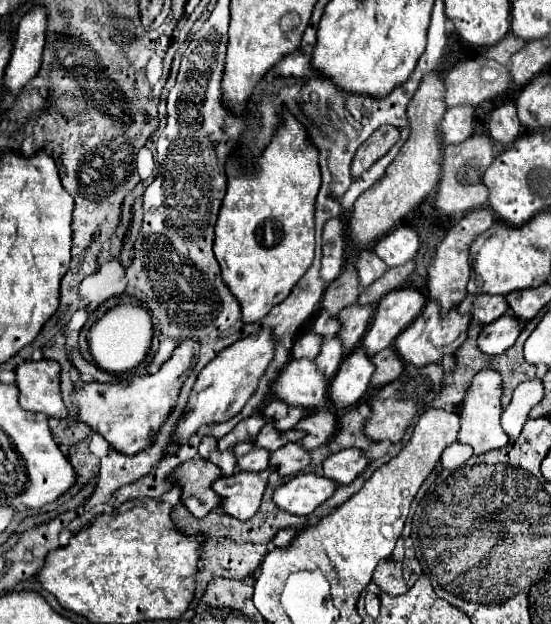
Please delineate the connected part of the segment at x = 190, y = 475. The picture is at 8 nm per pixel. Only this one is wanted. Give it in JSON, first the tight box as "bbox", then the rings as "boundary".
{"bbox":[170,459,220,517],"boundary":[[[192,459],[180,465],[170,477],[170,483],[182,489],[180,503],[194,515],[206,517],[220,505],[220,497],[212,491],[212,483],[220,477],[220,469],[204,459]]]}

